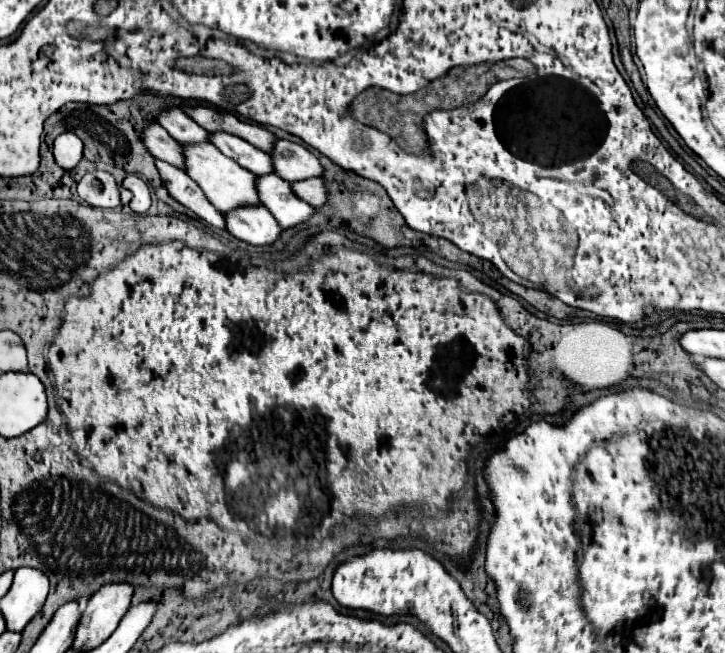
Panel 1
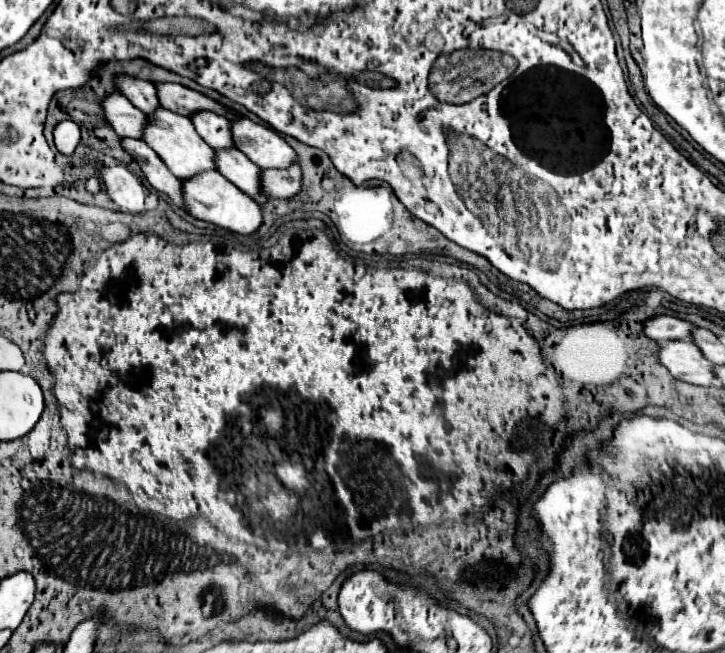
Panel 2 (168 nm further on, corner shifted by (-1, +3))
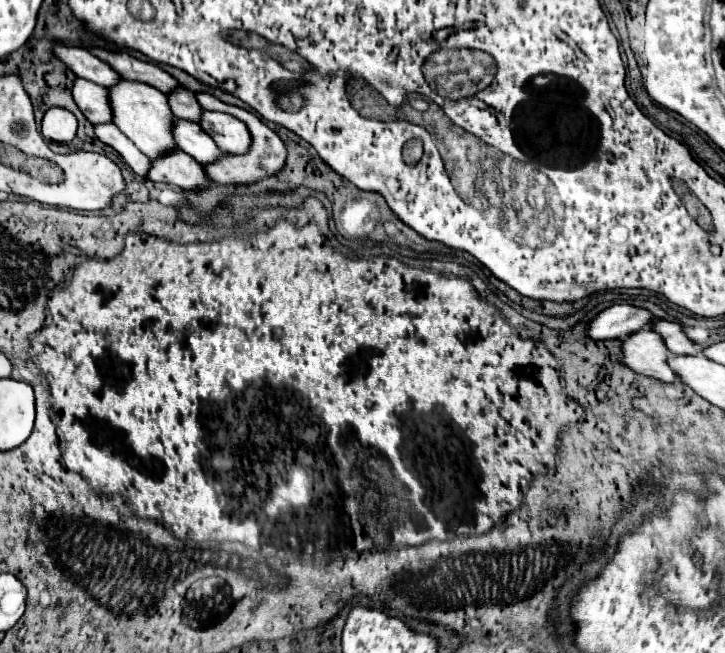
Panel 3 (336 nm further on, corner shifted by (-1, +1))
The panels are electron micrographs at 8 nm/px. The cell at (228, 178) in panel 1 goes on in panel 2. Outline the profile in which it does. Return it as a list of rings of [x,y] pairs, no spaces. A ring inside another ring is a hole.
[[[158,106],[152,114],[148,114],[148,122],[142,132],[142,140],[162,158],[162,162],[168,166],[168,170],[178,178],[190,178],[190,174],[198,174],[198,170],[212,170],[214,168],[214,150],[198,138],[198,132],[194,130],[190,118],[180,116],[172,110],[166,110],[164,106]]]

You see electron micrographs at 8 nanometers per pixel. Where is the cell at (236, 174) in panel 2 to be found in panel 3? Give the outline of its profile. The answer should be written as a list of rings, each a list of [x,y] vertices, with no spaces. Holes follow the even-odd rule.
[[[174,120],[174,138],[178,140],[178,148],[190,154],[200,164],[212,164],[218,160],[218,156],[224,156],[224,152],[198,128],[198,124],[192,124],[188,120]]]

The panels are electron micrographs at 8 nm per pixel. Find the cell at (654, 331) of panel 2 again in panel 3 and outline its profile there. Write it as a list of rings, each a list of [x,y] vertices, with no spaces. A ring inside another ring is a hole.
[[[616,304],[600,312],[590,322],[588,336],[594,340],[622,338],[630,336],[630,332],[640,332],[642,328],[650,328],[654,320],[656,316],[644,308],[636,308],[630,304]]]

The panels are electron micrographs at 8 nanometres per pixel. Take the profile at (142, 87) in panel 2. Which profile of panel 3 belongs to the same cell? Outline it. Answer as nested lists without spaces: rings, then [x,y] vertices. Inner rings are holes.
[[[58,46],[58,48],[54,48],[54,52],[72,72],[76,72],[76,76],[90,80],[98,86],[112,88],[120,80],[120,74],[114,68],[110,68],[110,64],[94,58],[88,50]]]

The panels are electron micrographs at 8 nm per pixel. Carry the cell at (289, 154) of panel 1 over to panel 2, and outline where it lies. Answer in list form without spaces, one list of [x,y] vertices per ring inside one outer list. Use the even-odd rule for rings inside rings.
[[[242,116],[230,122],[230,130],[232,130],[234,146],[260,168],[290,166],[290,162],[298,162],[288,142],[276,130],[264,124],[256,124],[250,118]]]

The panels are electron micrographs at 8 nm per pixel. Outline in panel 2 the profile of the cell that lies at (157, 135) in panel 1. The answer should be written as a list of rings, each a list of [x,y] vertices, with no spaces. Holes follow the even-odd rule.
[[[112,92],[102,100],[102,110],[106,116],[106,122],[118,136],[128,138],[140,138],[142,126],[146,122],[146,114],[140,112],[136,106],[130,104],[126,96],[120,92]]]

